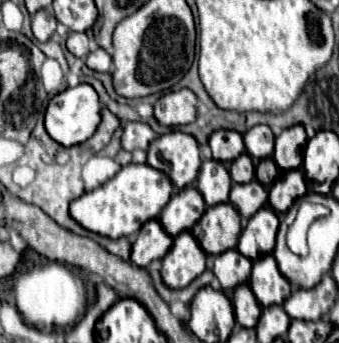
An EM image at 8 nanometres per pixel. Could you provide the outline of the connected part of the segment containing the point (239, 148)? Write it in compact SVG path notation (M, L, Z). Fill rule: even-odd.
M233 130L213 132L209 138L209 148L211 148L211 158L221 160L223 164L231 164L245 150L241 134L233 132Z

